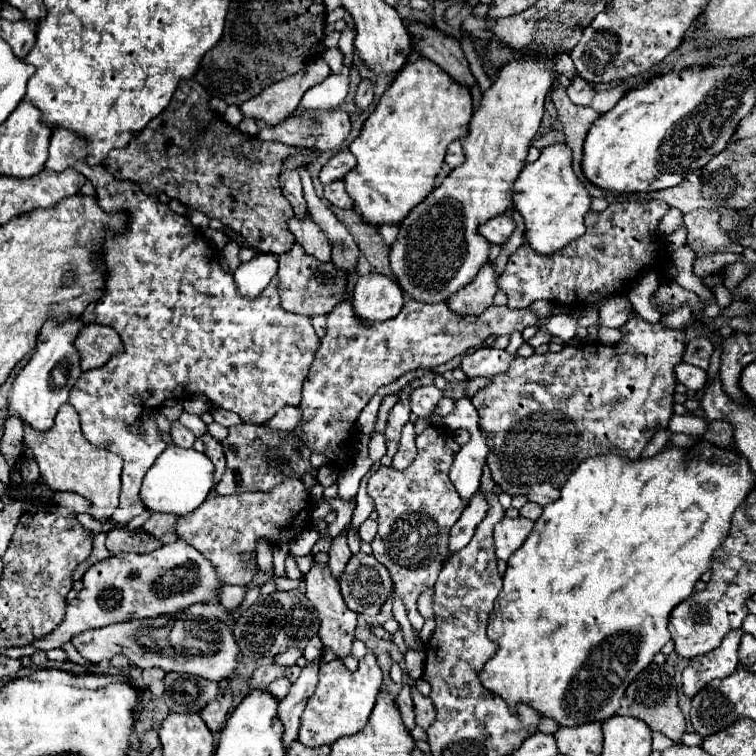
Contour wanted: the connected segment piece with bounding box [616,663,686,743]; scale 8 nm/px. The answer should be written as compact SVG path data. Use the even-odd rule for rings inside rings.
M650 663L642 673L636 675L636 679L628 685L622 701L620 701L620 709L616 711L616 715L630 715L636 719L646 721L654 731L664 733L666 737L670 737L674 743L682 741L682 735L686 731L686 719L678 707L678 687L674 683L674 667L668 663L656 665Z

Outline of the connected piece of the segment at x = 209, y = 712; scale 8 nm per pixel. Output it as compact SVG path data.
M220 683L220 685L222 685L222 693L226 693L226 695L222 695L220 699L208 703L202 709L202 713L200 713L200 717L210 727L212 733L220 733L222 731L222 727L226 725L226 717L228 717L230 705L232 705L232 691L230 691L230 687L224 685L224 683Z

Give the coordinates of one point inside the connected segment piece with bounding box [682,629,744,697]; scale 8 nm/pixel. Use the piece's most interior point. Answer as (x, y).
(723, 661)

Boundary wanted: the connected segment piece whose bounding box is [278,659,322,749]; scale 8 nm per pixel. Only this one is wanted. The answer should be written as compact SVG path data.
M310 661L308 665L302 667L300 677L296 679L296 683L292 685L290 693L282 699L280 707L278 707L278 715L286 727L284 731L284 745L286 749L290 749L290 743L298 737L298 727L300 727L300 717L302 711L310 699L310 695L314 693L314 687L318 685L318 671L320 671L322 661Z

